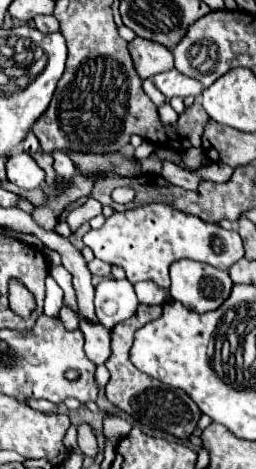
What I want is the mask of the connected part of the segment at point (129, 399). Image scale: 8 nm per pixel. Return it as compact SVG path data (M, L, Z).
M138 305L136 313L128 321L122 321L122 323L118 323L112 329L112 357L106 363L106 367L110 371L110 381L106 383L106 397L118 409L122 409L124 413L128 413L136 421L138 427L150 429L150 431L160 431L160 433L166 433L166 435L174 435L176 439L188 441L190 435L192 435L192 431L198 425L200 415L202 415L200 409L198 409L198 405L184 391L174 389L170 385L164 385L162 381L152 379L150 375L144 375L142 371L138 371L132 365L130 357L128 357L134 333L140 327L144 327L148 321L158 319L160 313L162 313L160 305L154 305L154 307L150 307L150 305Z

